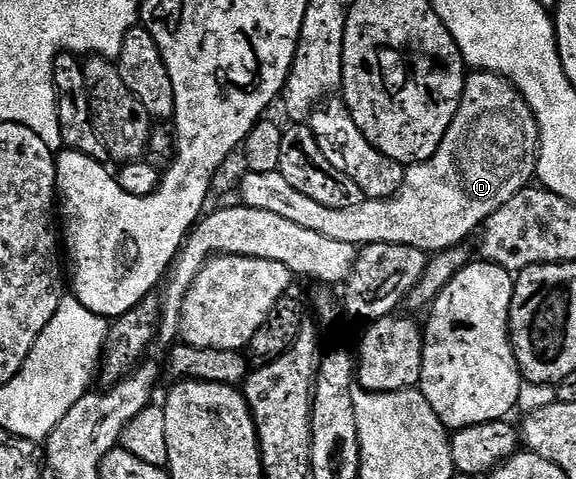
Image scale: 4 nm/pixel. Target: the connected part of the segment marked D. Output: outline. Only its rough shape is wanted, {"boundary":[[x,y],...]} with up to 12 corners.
{"boundary":[[473,70],[435,154],[393,196],[335,210],[281,171],[240,203],[335,242],[436,254],[534,183],[541,132]]}

